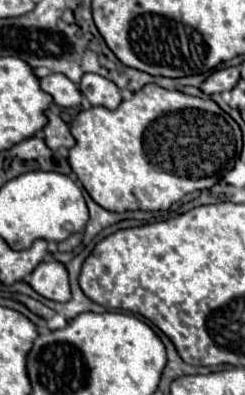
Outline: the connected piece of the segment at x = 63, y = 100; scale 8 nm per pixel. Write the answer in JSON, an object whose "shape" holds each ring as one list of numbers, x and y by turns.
{"shape":[[51,73,51,75,43,77,41,89,45,93,49,93,59,107,75,107,83,99,83,95,75,87,75,83,69,81,63,73]]}

